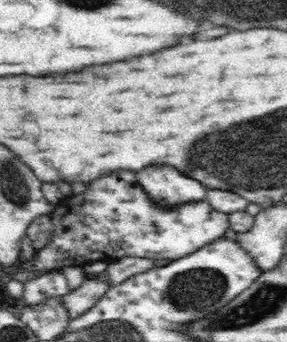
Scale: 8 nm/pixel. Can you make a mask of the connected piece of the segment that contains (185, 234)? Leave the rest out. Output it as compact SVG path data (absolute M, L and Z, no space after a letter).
M116 170L88 182L86 190L81 194L62 197L54 204L50 217L53 231L49 242L35 249L34 256L22 264L22 268L26 272L31 272L33 278L53 271L62 271L68 266L82 268L94 261L112 262L125 257L173 261L192 254L217 238L224 237L229 228L228 215L212 208L208 201L178 203L173 207L160 205L144 191L144 187L136 178L136 172L132 170Z

